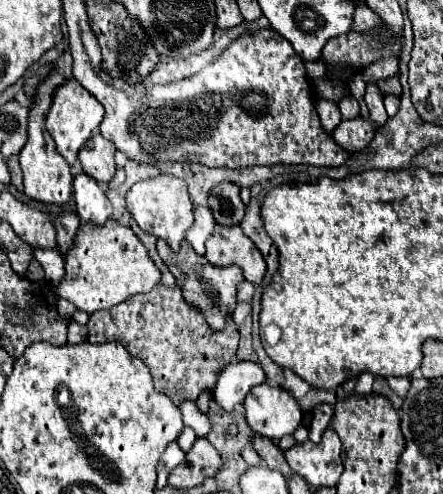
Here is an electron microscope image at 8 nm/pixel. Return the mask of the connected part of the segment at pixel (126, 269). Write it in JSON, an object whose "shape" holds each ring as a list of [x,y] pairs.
{"shape":[[[109,219],[105,225],[83,223],[77,229],[69,253],[65,253],[65,275],[53,287],[57,297],[71,301],[79,311],[95,313],[111,309],[113,305],[137,293],[151,291],[161,281],[161,273],[149,259],[145,245],[137,235],[121,223]]]}

